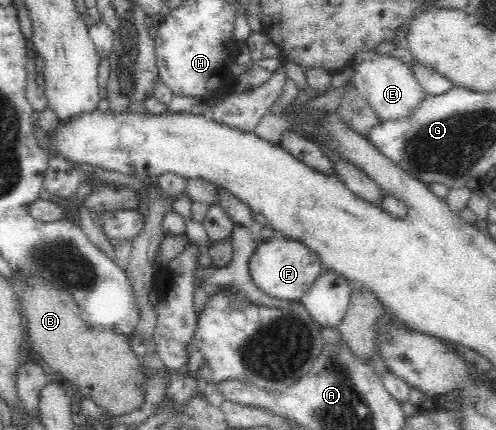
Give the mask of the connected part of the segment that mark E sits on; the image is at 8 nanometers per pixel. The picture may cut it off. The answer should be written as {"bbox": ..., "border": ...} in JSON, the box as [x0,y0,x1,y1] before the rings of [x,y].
{"bbox":[350,50,427,121],"border":[[[374,50],[360,51],[350,62],[355,71],[354,85],[360,96],[374,109],[379,121],[393,121],[412,116],[415,108],[427,97],[421,84],[414,78],[408,62],[392,57],[390,54],[376,55]]]}

